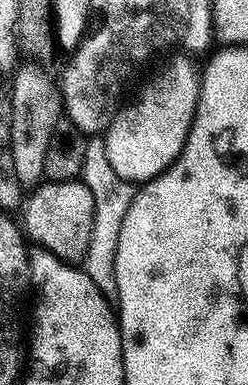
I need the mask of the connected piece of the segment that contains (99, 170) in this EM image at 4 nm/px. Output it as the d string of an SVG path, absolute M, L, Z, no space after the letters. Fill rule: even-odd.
M99 134L92 135L87 141L81 179L85 186L89 186L89 194L93 194L93 234L89 238L87 255L83 257L81 267L89 278L93 278L93 286L101 290L103 297L115 302L119 298L115 277L117 238L121 238L121 222L125 222L125 214L129 214L137 188L131 181L121 178L113 166L109 166L109 154L105 154L105 142Z

